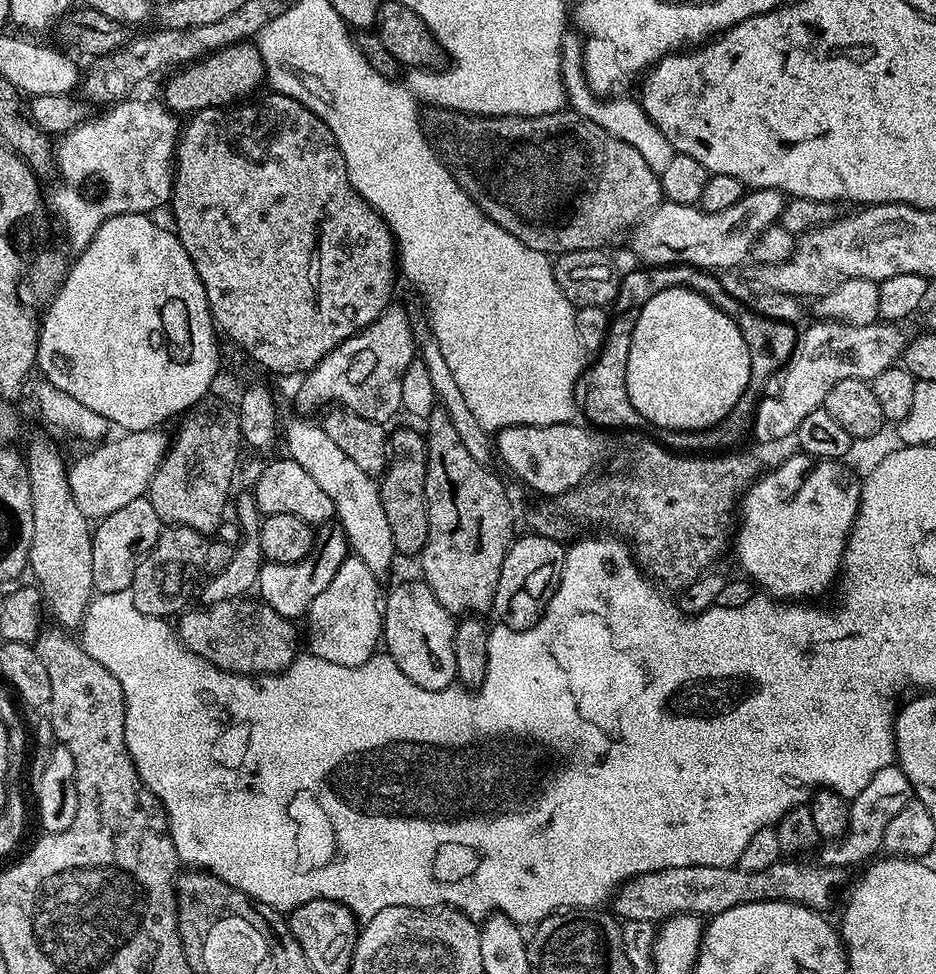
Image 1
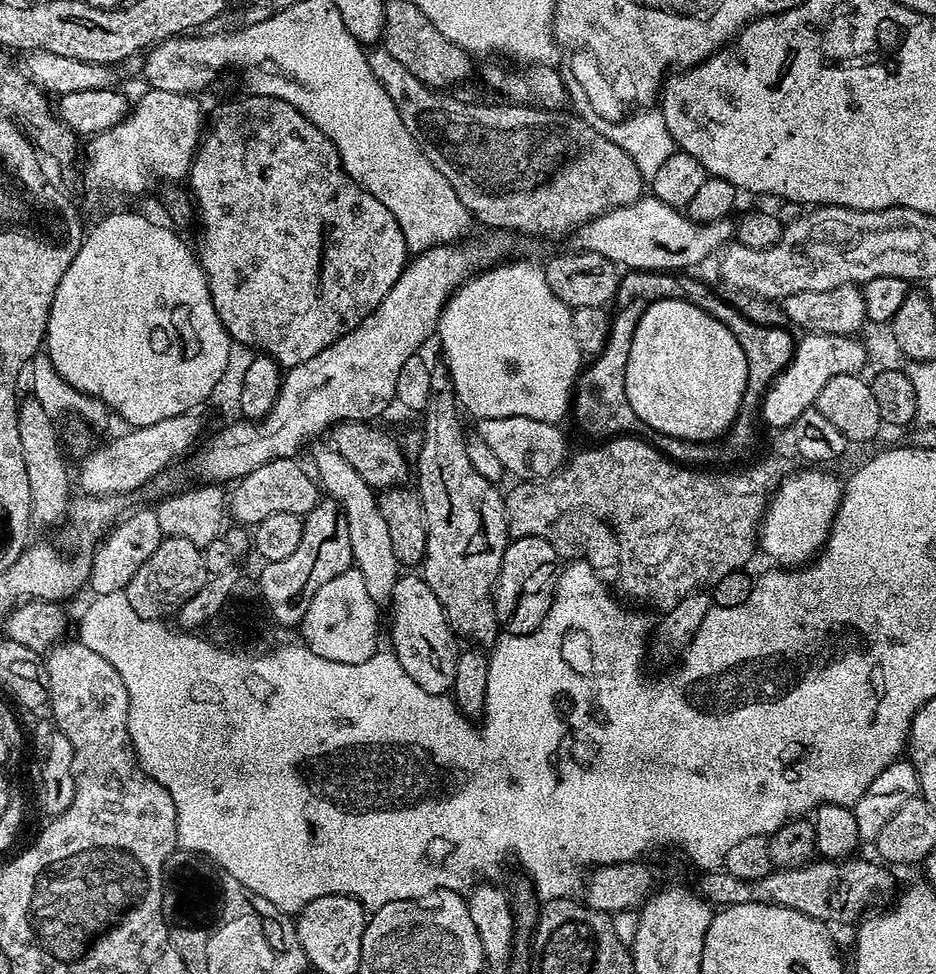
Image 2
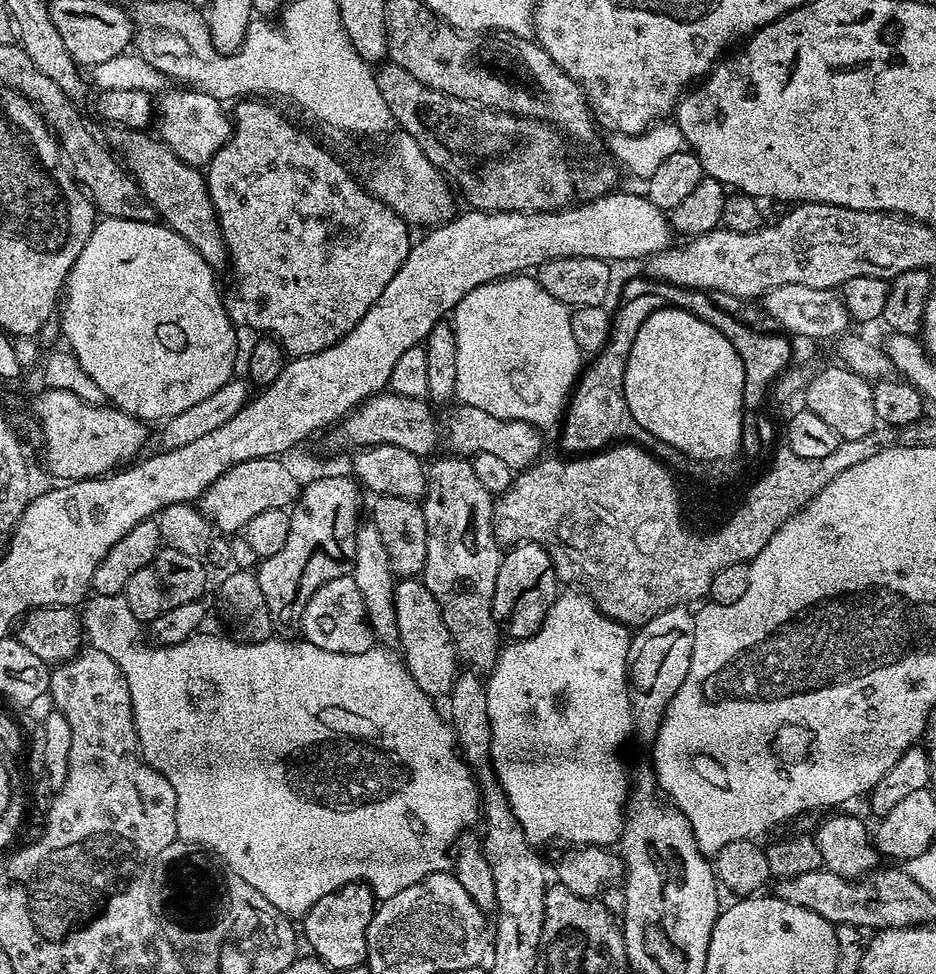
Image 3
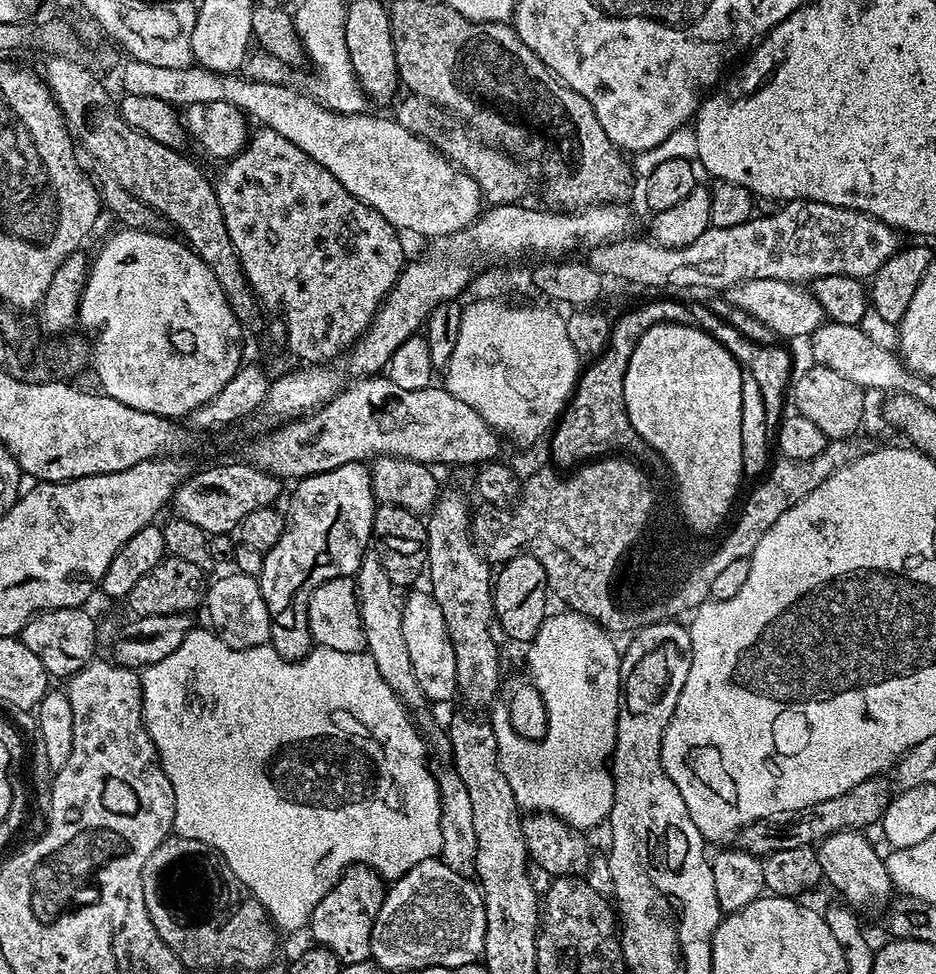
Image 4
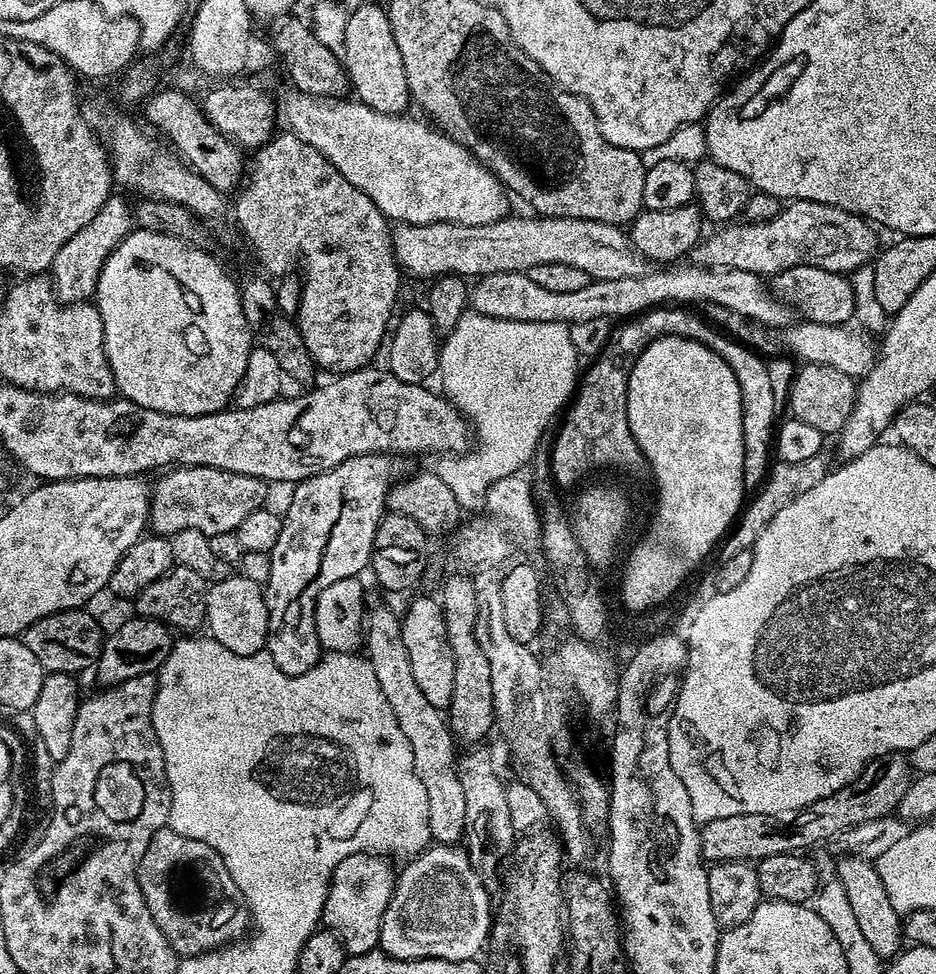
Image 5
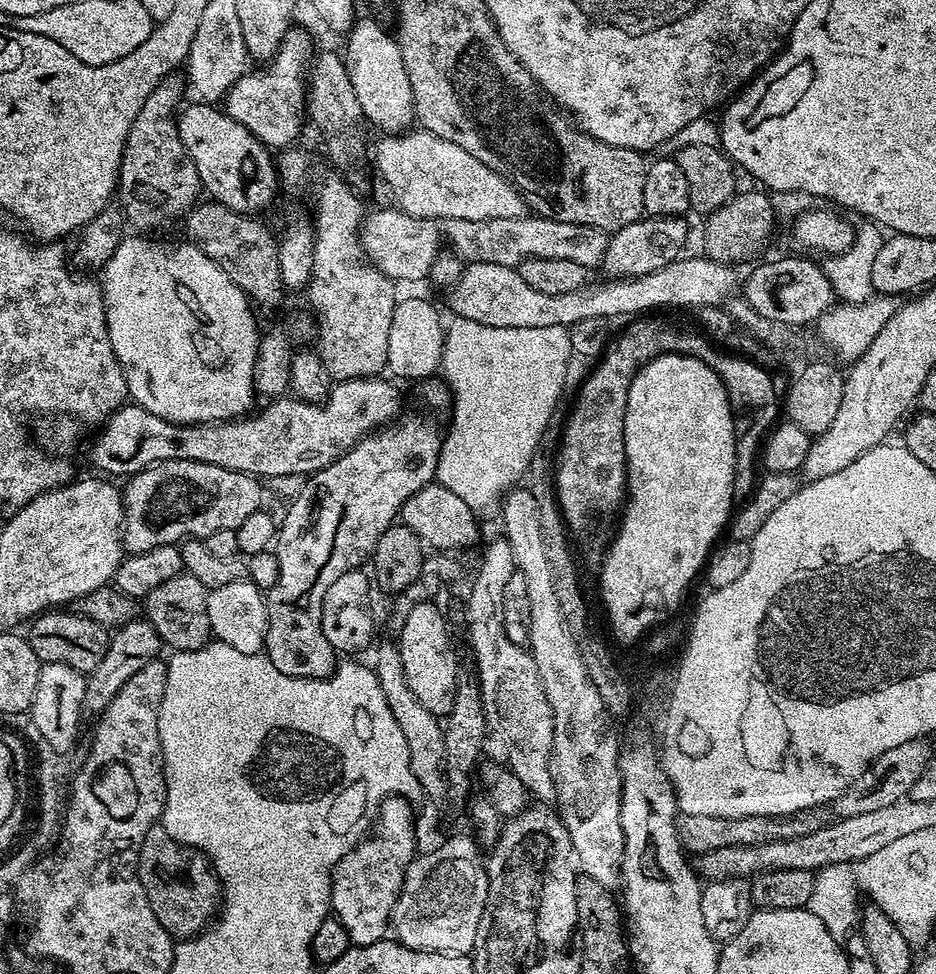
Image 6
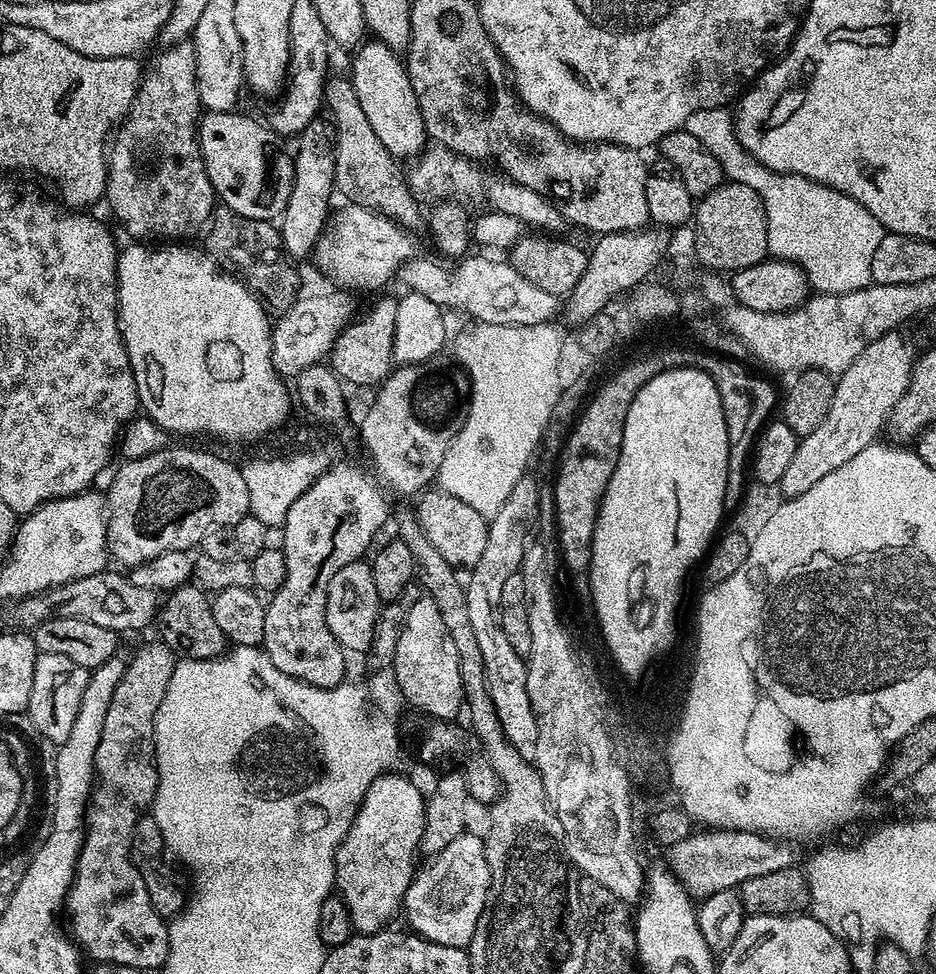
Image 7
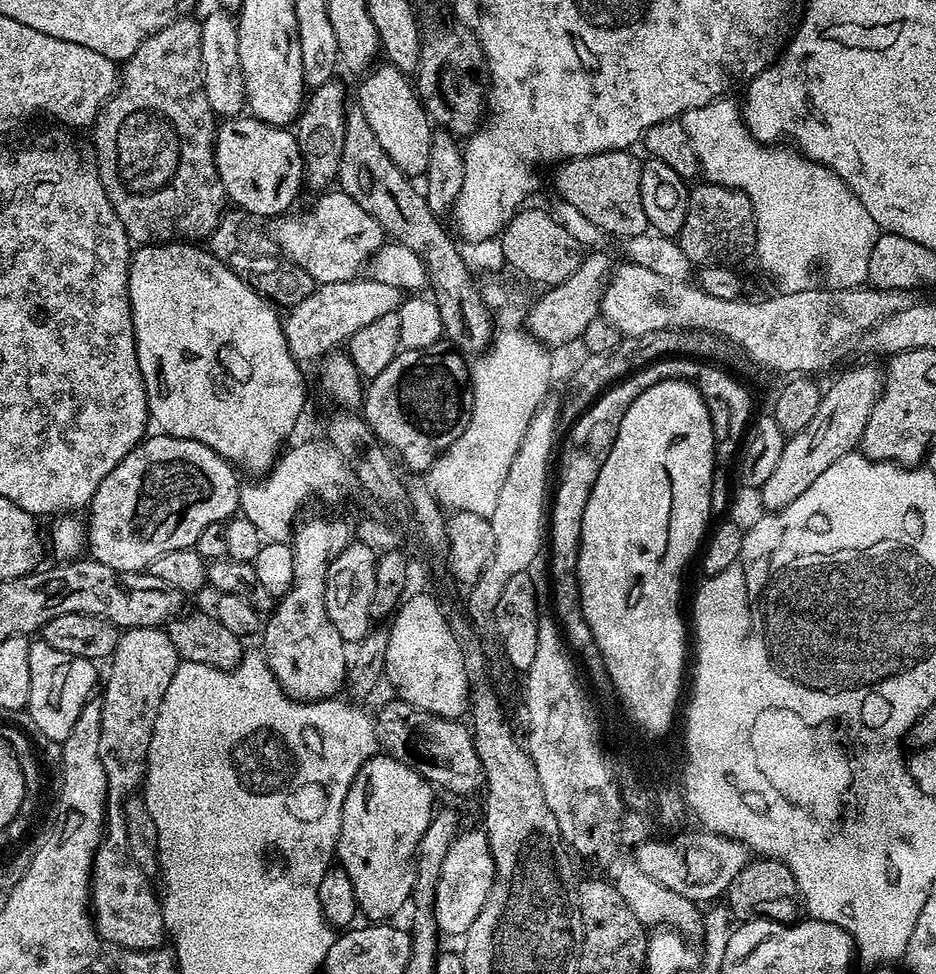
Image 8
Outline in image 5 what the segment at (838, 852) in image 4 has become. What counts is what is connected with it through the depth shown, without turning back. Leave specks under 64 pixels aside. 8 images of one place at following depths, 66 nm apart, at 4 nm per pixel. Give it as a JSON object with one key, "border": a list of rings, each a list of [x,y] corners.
{"border":[[[863,856],[839,857],[836,864],[835,879],[846,890],[846,898],[850,898],[850,910],[854,910],[854,918],[858,918],[858,930],[862,930],[862,938],[870,942],[870,950],[878,958],[892,958],[902,948],[902,916],[890,902],[890,894],[884,885],[885,877],[875,867],[873,861],[865,860]]]}

